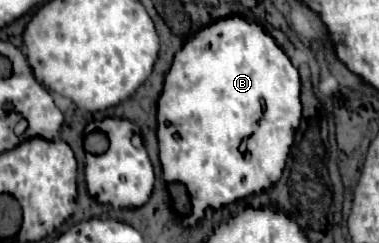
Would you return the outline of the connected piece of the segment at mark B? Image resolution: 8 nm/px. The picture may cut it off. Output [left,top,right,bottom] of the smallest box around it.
[157,16,301,226]

